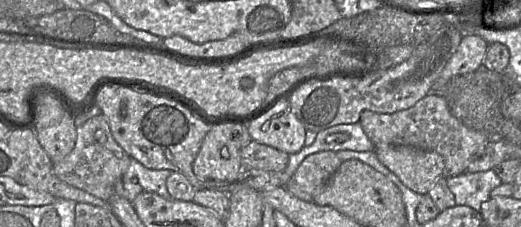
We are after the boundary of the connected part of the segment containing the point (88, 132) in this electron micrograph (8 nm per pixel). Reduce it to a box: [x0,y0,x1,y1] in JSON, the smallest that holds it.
[53,112,131,201]

